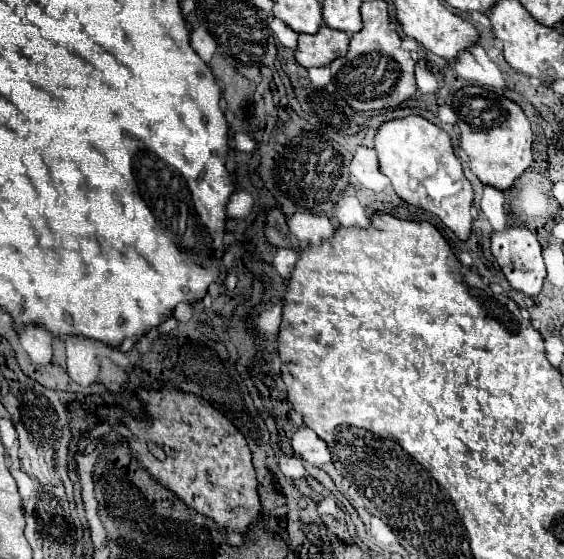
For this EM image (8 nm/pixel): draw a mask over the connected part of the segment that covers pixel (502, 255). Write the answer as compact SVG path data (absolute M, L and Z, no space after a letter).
M508 227L502 233L492 233L492 243L490 243L492 255L496 257L502 273L506 275L508 283L526 293L528 297L538 295L542 291L542 283L546 277L546 267L542 261L542 253L540 253L540 243L536 239L536 235L532 231L528 231L526 227Z

